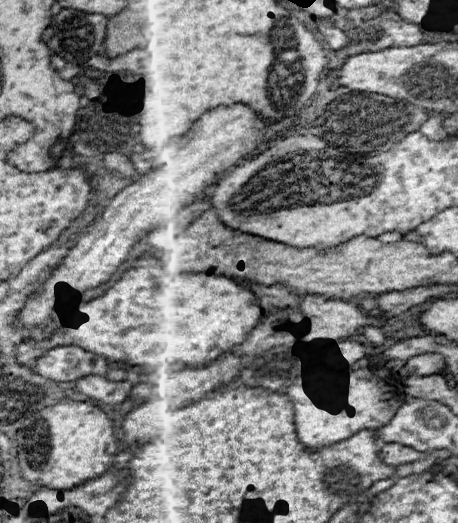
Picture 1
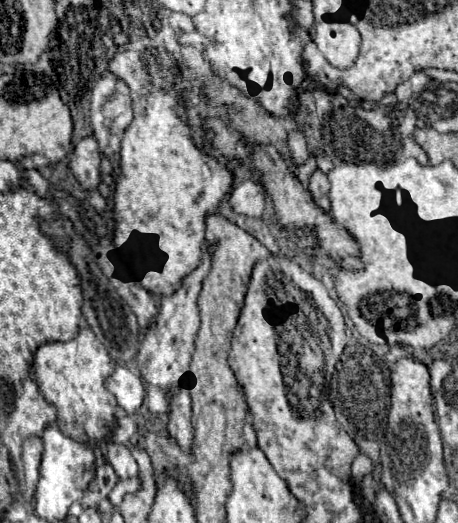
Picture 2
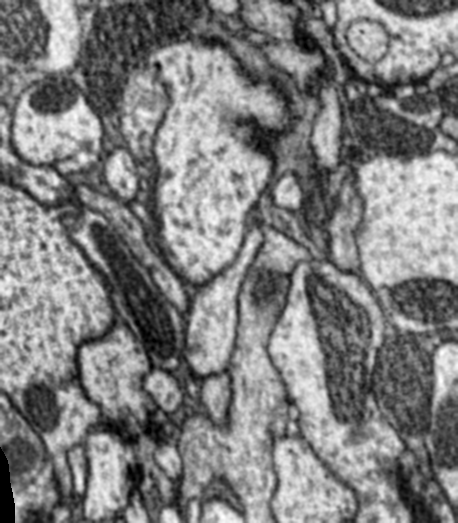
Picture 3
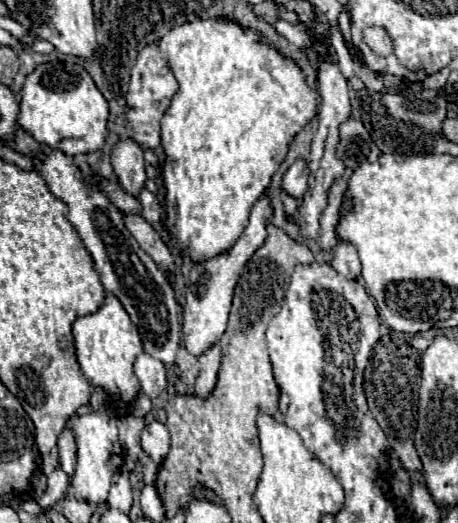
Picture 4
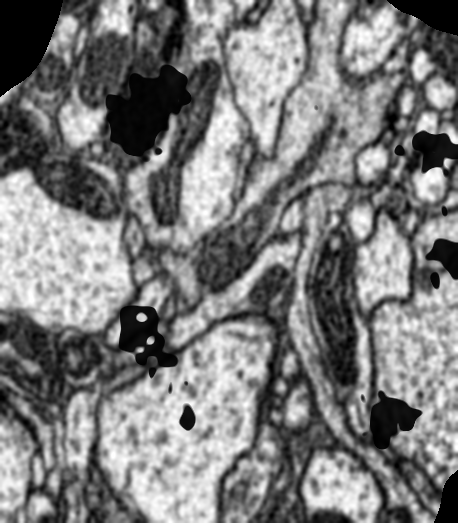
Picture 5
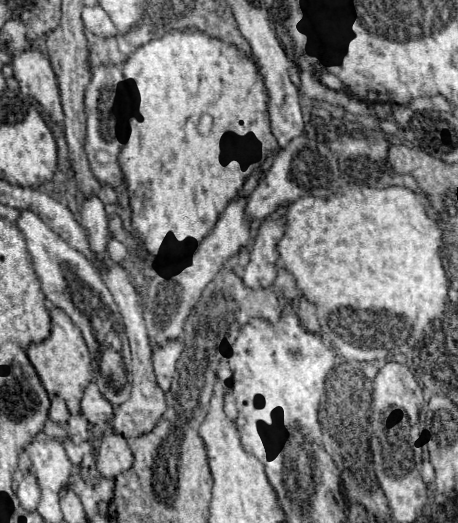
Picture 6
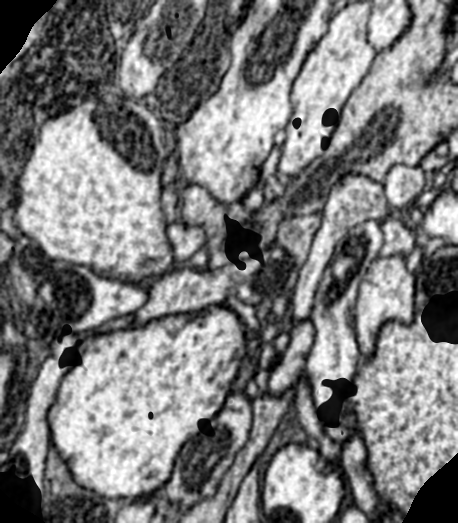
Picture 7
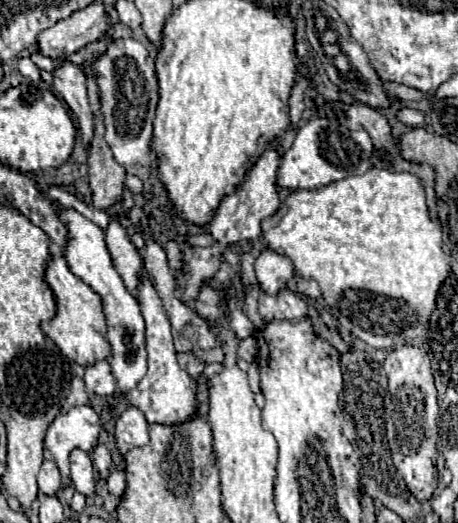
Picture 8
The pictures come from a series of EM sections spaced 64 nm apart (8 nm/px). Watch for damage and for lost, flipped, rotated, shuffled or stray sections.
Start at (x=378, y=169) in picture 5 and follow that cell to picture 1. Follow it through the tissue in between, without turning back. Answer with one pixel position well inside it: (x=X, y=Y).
(x=418, y=364)

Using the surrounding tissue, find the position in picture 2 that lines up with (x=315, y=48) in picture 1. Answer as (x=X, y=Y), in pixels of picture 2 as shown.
(x=431, y=340)

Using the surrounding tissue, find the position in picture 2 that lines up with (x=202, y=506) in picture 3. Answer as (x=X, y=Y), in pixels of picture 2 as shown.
(x=155, y=506)

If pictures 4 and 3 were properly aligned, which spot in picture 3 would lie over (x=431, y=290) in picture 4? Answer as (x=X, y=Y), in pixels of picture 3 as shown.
(x=435, y=288)

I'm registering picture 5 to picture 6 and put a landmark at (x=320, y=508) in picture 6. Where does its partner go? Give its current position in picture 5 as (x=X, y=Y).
(x=195, y=42)

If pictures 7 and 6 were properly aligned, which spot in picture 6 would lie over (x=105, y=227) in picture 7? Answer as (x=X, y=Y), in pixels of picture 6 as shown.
(x=327, y=240)

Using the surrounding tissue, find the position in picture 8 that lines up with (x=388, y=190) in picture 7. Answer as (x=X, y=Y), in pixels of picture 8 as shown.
(x=138, y=421)

